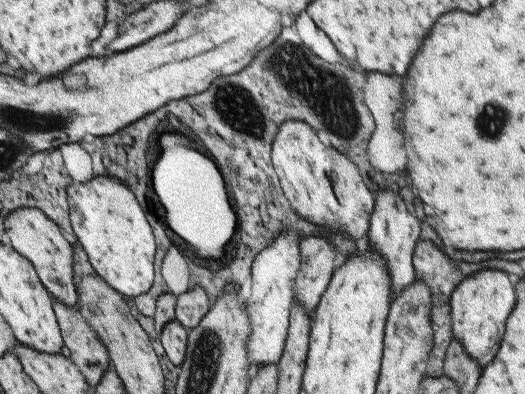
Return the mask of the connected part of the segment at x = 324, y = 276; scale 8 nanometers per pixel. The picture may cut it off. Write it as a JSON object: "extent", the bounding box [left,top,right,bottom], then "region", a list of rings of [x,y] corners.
{"extent":[294,236,338,315],"region":[[[323,236],[303,237],[299,242],[300,268],[295,279],[294,302],[312,315],[329,283],[338,260],[335,246]]]}

